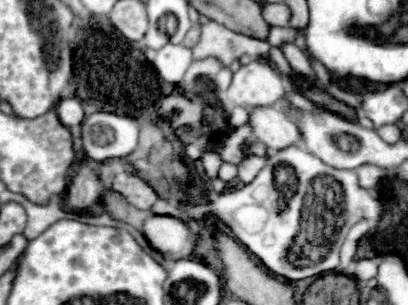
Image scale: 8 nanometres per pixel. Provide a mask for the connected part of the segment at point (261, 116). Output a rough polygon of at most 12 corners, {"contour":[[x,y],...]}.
{"contour":[[274,107],[254,109],[254,135],[282,151],[302,139],[290,117]]}

